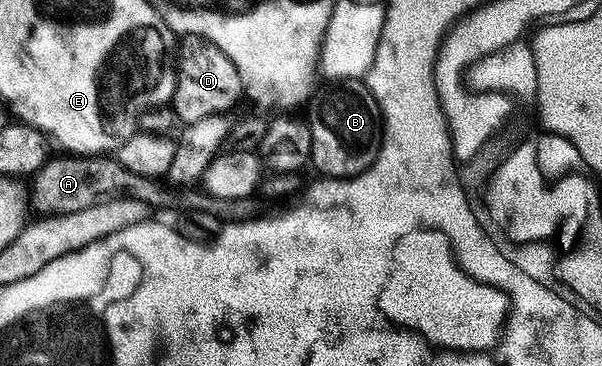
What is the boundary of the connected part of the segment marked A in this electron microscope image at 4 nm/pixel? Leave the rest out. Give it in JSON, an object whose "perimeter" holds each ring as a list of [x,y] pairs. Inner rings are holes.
{"perimeter":[[[61,156],[65,158],[50,157],[40,170],[32,175],[33,182],[27,186],[27,202],[32,213],[37,216],[50,214],[66,214],[67,212],[80,212],[83,208],[95,208],[95,204],[103,204],[116,198],[134,198],[140,202],[150,203],[151,198],[157,194],[158,183],[152,178],[143,178],[127,172],[123,164],[119,164],[113,156]]]}

